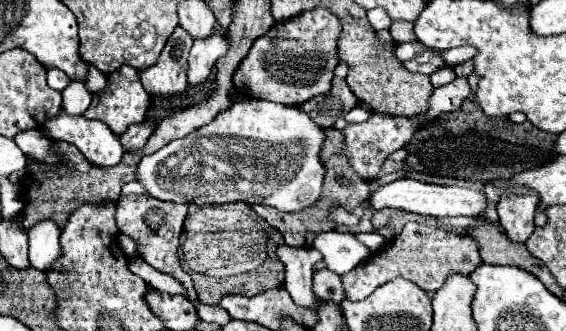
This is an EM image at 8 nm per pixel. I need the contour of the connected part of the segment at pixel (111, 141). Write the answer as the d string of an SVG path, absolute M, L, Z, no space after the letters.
M62 113L46 121L42 129L54 141L74 143L86 155L86 159L98 167L112 167L124 154L118 135L114 135L106 123L86 119L83 115Z

